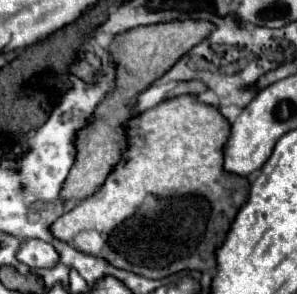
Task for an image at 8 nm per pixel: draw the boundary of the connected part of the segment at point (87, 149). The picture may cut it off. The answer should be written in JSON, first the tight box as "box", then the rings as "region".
{"box":[61,21,213,201],"region":[[[171,21],[147,27],[135,27],[131,31],[123,31],[115,35],[115,41],[109,45],[109,61],[115,63],[115,87],[101,105],[97,105],[97,113],[93,113],[93,121],[89,121],[89,129],[81,129],[77,133],[77,161],[61,187],[63,201],[81,201],[91,197],[111,173],[115,163],[121,159],[121,153],[127,147],[127,139],[123,133],[123,123],[133,115],[131,105],[135,103],[137,95],[147,89],[155,79],[159,79],[171,65],[185,55],[191,47],[203,41],[213,25],[209,21]]]}

